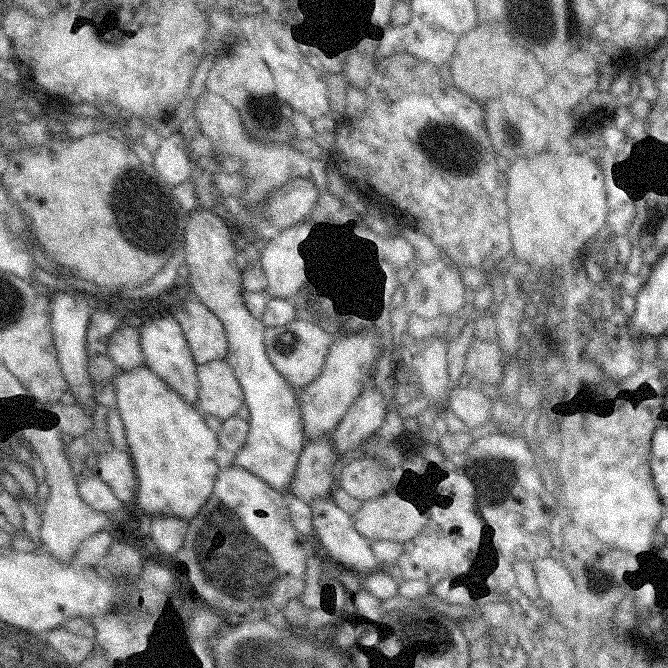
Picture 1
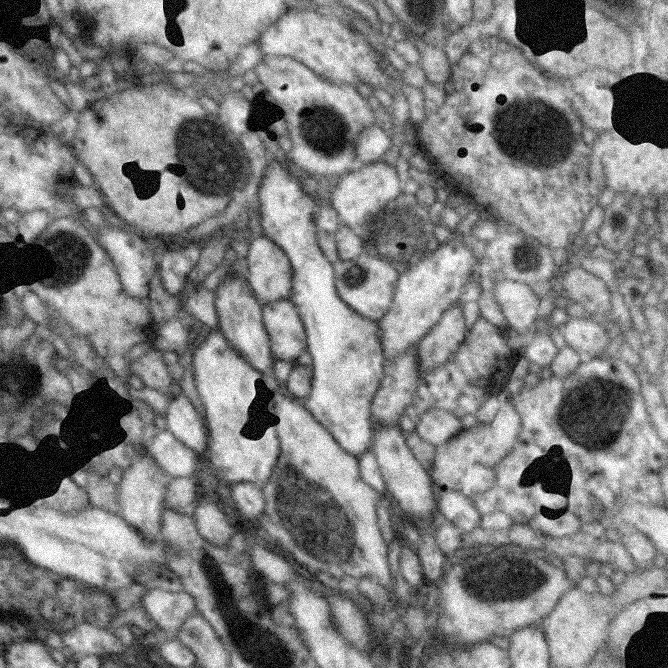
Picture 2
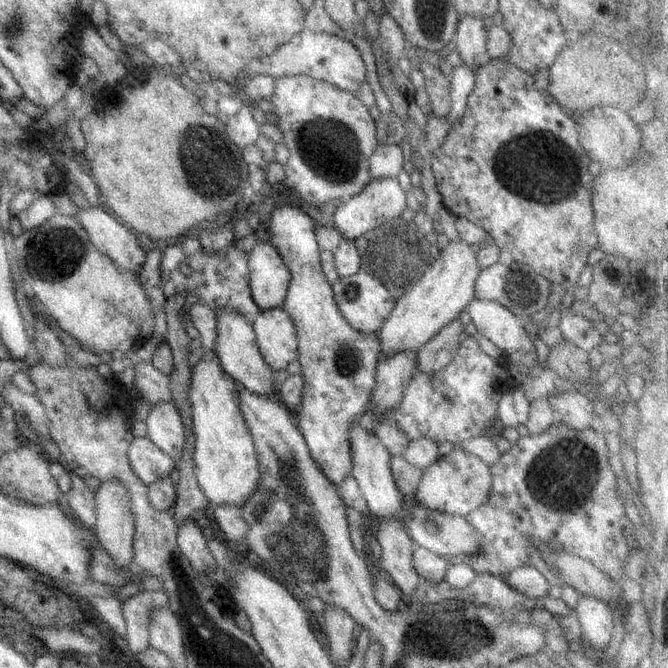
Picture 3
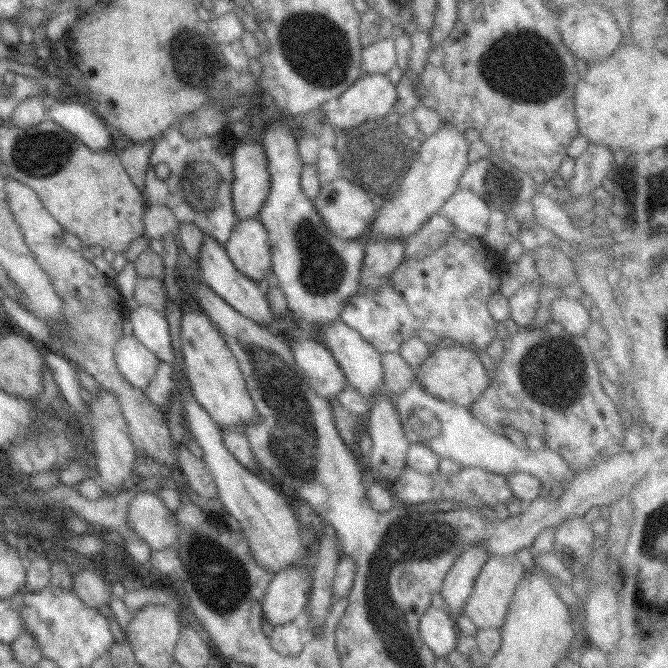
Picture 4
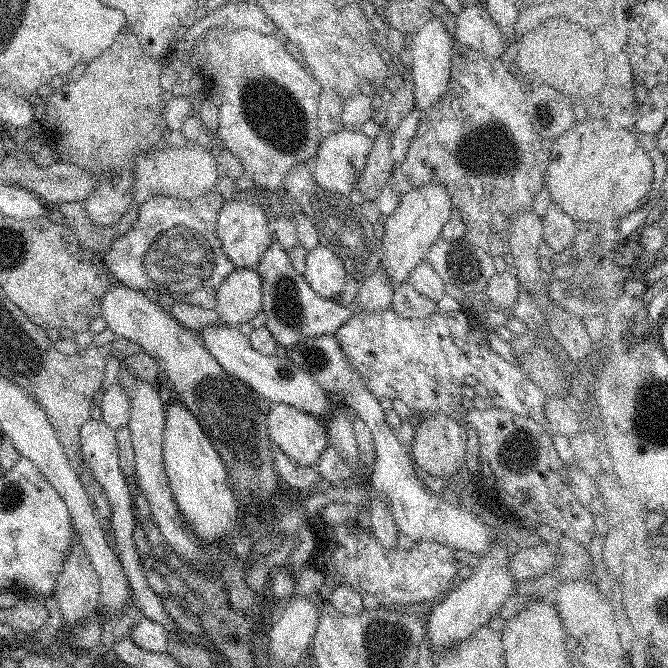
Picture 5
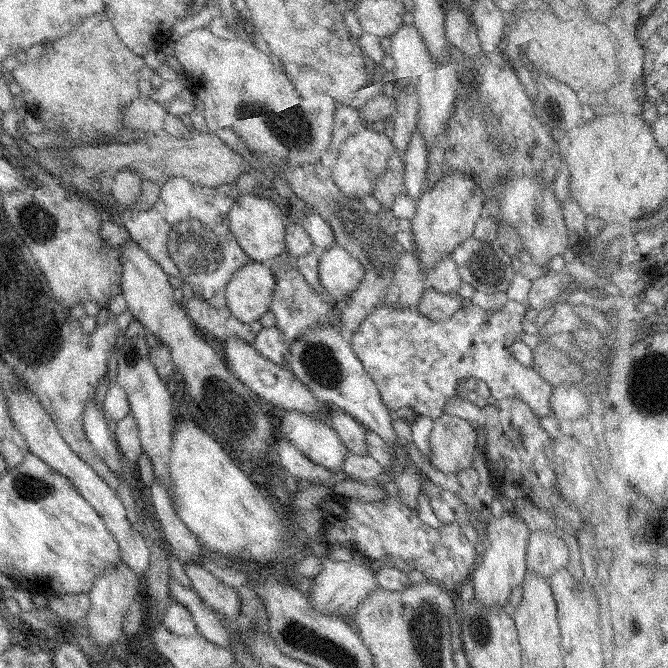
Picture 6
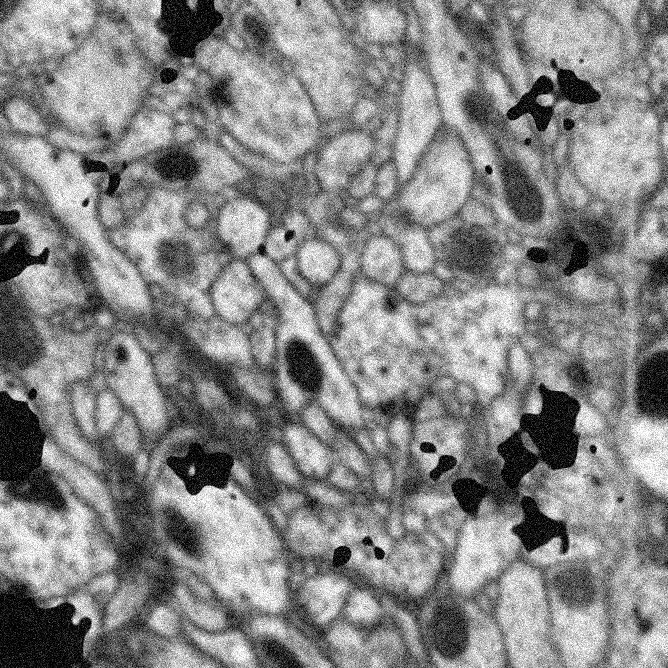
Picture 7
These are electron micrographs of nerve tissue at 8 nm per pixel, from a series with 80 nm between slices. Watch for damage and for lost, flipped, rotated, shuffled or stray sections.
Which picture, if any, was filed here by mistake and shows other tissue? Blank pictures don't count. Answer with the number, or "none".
none

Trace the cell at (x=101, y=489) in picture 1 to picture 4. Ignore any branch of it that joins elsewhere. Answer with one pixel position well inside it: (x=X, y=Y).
(x=136, y=362)

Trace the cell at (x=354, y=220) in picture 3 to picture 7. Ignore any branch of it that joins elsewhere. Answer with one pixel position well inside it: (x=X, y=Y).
(x=341, y=157)

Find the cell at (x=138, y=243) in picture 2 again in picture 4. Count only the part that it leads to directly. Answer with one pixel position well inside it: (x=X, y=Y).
(x=80, y=120)

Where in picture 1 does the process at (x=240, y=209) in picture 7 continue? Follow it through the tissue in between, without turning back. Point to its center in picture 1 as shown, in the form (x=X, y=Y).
(x=205, y=334)

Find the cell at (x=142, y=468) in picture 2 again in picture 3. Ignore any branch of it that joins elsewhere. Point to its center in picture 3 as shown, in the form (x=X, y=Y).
(x=114, y=523)

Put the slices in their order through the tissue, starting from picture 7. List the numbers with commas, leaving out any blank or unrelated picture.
7, 6, 5, 4, 3, 2, 1

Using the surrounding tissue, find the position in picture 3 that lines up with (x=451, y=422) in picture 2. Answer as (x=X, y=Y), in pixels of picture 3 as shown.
(x=436, y=448)

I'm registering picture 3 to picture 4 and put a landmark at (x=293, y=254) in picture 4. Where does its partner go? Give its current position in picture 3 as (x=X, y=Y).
(x=316, y=336)

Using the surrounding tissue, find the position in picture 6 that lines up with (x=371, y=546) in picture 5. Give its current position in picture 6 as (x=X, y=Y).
(x=407, y=527)

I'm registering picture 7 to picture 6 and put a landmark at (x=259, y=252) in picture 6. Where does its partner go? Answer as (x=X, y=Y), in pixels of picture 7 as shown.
(x=246, y=256)

